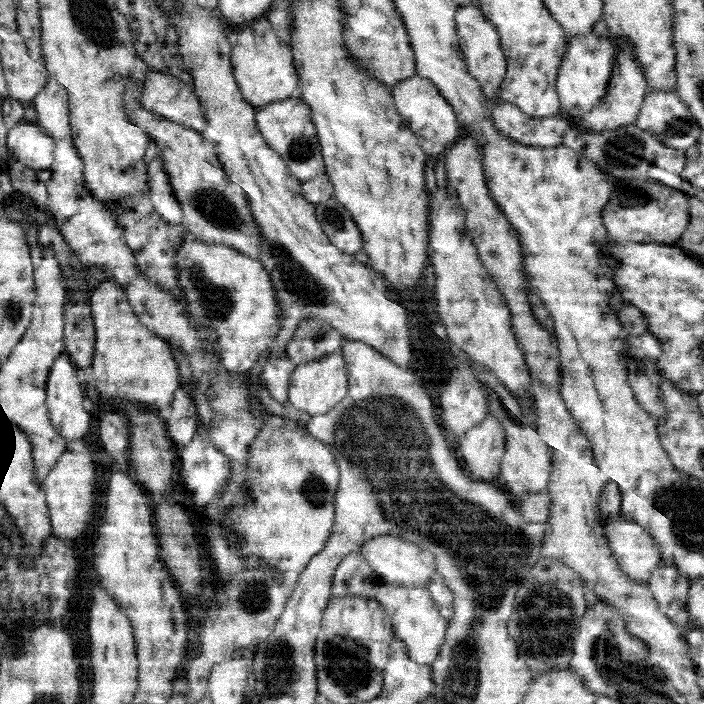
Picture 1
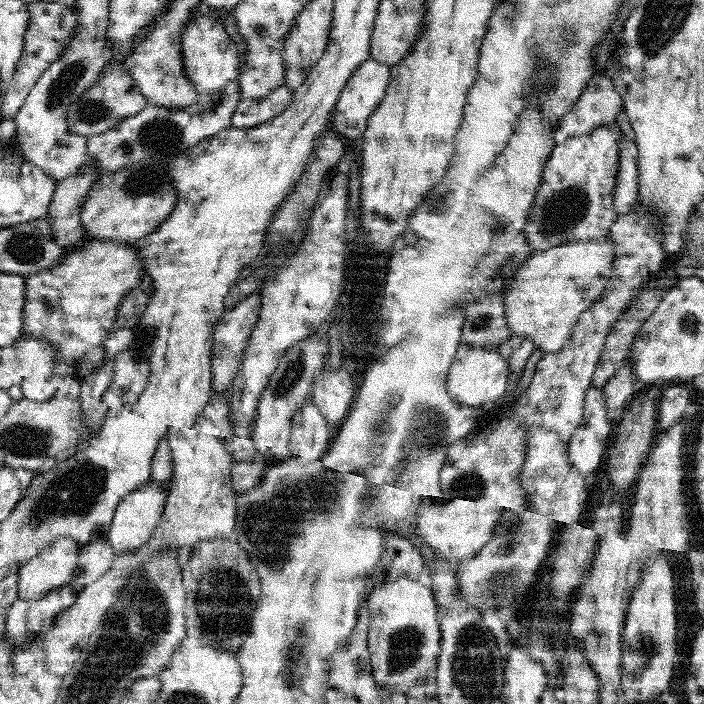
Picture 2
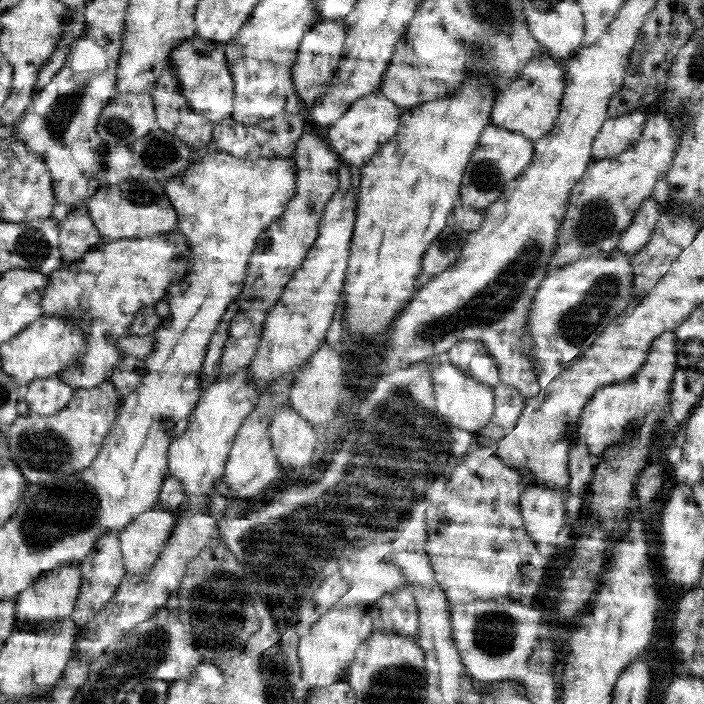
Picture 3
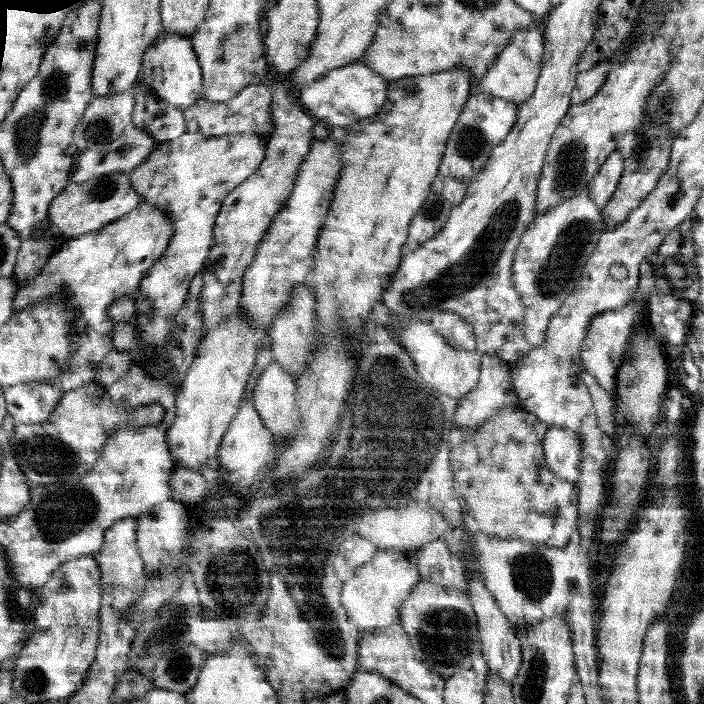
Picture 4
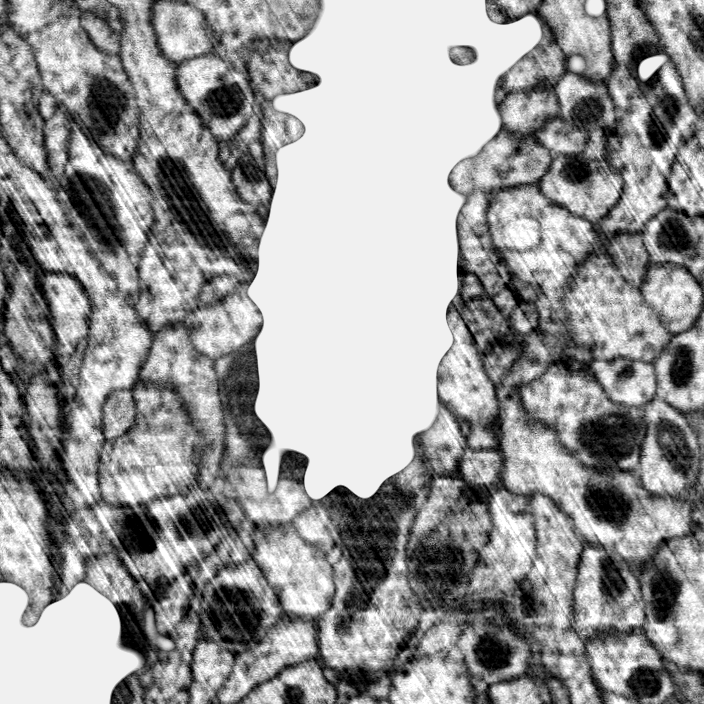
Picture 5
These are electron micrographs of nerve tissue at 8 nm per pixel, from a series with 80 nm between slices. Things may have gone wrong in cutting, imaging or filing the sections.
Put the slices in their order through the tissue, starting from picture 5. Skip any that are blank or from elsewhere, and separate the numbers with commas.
5, 4, 3, 1, 2

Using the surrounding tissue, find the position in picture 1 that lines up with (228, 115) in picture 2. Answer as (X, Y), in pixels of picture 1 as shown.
(559, 135)

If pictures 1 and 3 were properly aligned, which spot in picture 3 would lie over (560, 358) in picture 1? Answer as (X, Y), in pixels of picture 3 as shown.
(208, 365)

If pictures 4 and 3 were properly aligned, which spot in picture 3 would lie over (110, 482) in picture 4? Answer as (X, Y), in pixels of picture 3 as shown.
(108, 484)

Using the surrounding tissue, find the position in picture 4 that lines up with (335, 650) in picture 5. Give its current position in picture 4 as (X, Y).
(336, 660)

